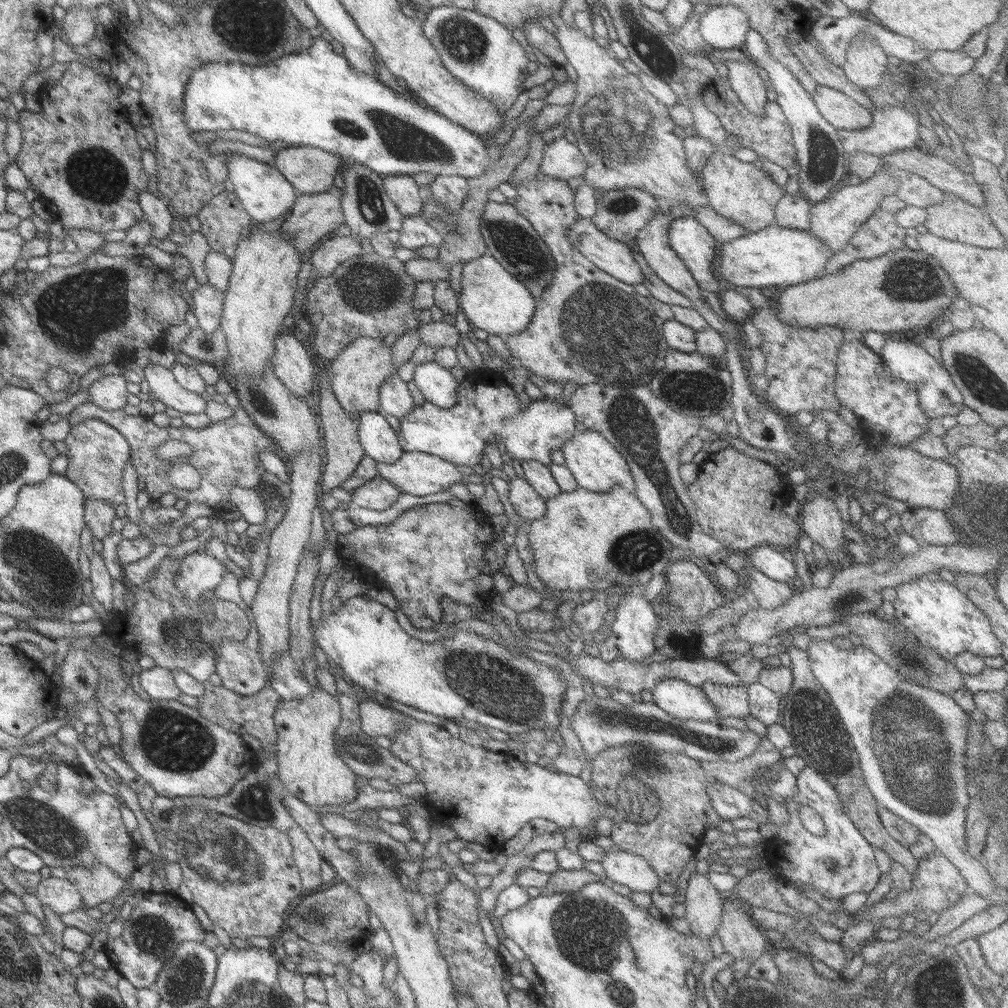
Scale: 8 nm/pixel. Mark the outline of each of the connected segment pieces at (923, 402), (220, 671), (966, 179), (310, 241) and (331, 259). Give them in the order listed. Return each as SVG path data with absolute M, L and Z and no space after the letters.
M887 340L881 352L882 361L897 379L914 385L920 408L929 419L956 416L965 406L959 388L942 362L935 360L924 348L907 340Z
M220 639L216 646L217 665L215 672L221 678L223 688L242 696L252 696L268 686L268 676L259 655L258 640L244 639L240 642L231 642Z
M912 147L887 154L881 160L883 164L888 163L924 177L924 180L942 190L944 194L954 194L960 200L978 208L986 205L982 189L972 174L948 163L943 154L928 155Z
M333 186L328 192L322 192L322 194L298 194L293 209L280 228L280 232L292 242L296 252L302 254L345 223L340 206L341 190Z
M351 235L330 238L310 256L311 281L330 276L342 262L363 253L362 244L358 243Z

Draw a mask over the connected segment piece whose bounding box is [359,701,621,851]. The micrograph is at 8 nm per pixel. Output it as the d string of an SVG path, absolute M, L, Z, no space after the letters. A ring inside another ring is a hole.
M361 701L359 718L362 726L368 726L370 738L385 736L394 740L389 748L390 753L416 771L417 781L426 788L424 799L432 816L430 820L448 825L452 830L456 830L459 839L466 842L477 842L501 851L506 841L511 840L530 820L536 818L548 820L562 830L576 828L580 831L593 823L596 826L601 817L608 818L610 822L618 822L621 811L609 805L607 809L601 809L589 785L579 776L551 772L549 767L520 762L506 752L490 752L483 747L468 745L461 742L452 727L426 724L377 702ZM462 758L468 762L468 768L458 765Z

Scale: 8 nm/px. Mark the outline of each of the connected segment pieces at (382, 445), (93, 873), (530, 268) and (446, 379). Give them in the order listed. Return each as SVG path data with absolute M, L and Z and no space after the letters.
M361 413L358 436L365 453L377 463L392 464L404 453L397 432L390 427L384 414Z
M94 863L91 867L73 866L67 870L65 878L76 885L85 908L114 901L129 884L126 879L100 863Z
M489 201L480 218L480 231L486 244L486 255L500 261L500 265L504 266L511 276L524 284L536 300L540 300L544 289L550 286L554 278L556 266L550 250L528 220L524 219L524 216L521 216L510 204Z
M434 361L425 362L415 368L413 380L425 402L438 408L452 408L456 404L459 384L450 373L450 368Z

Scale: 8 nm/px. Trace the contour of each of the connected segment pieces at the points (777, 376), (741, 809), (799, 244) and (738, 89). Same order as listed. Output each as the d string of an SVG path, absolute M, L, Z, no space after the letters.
M768 303L755 308L747 319L764 336L758 347L765 361L761 370L768 381L768 388L761 394L779 414L794 417L802 410L816 417L818 410L838 412L841 404L836 398L835 376L838 350L844 342L843 330L836 327L819 326L814 328L793 327L779 319L777 310Z
M715 782L707 786L706 792L722 821L748 818L762 828L770 820L768 811L752 795L744 794L736 788Z
M771 225L758 232L746 234L745 236L736 238L731 242L726 242L719 245L720 262L718 262L718 269L716 275L719 280L722 280L723 285L734 285L737 287L746 288L777 288L780 286L792 287L796 284L806 283L818 277L821 277L826 270L826 262L828 262L831 252L828 247L812 235L810 230L800 231L778 227Z
M728 60L725 65L728 67L729 87L737 94L740 102L758 116L763 114L767 103L766 91L768 83L760 78L755 67L757 64L750 61Z

